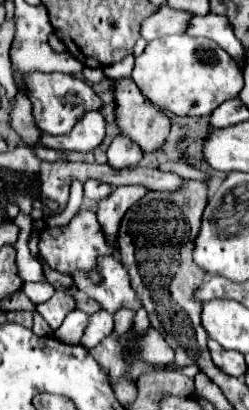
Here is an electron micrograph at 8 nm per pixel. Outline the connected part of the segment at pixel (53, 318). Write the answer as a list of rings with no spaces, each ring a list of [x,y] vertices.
[[[54,292],[54,296],[48,302],[38,304],[38,312],[50,324],[50,328],[56,330],[62,324],[64,316],[70,310],[76,310],[76,304],[72,304],[72,300],[74,298],[68,296],[68,294],[64,294],[64,292]]]

